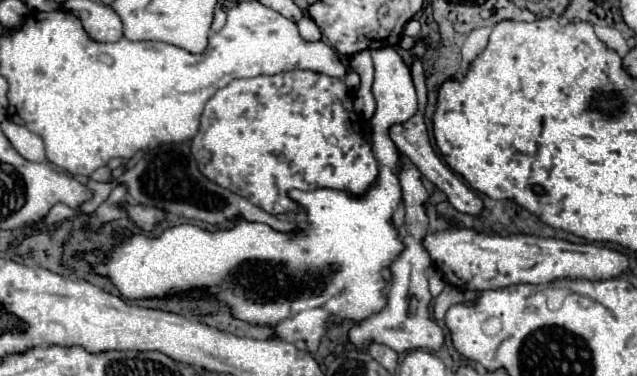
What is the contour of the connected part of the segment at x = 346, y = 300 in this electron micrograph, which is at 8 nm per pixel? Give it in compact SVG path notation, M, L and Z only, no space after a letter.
M376 48L376 50L372 50L370 54L372 54L372 60L374 60L374 84L372 84L372 94L374 94L374 98L376 98L376 112L374 112L374 116L370 118L370 128L372 128L370 138L372 138L372 152L374 152L374 156L376 156L376 160L378 160L378 178L368 186L366 192L362 192L360 196L354 196L354 194L350 196L350 194L346 194L344 190L332 190L332 188L318 188L318 190L312 190L312 192L290 190L290 192L288 192L290 200L294 200L294 202L304 210L304 214L306 214L306 226L304 226L304 228L298 228L298 230L294 230L294 232L278 232L278 230L270 228L268 224L262 224L262 222L248 222L248 220L244 220L242 216L236 216L236 218L232 220L232 224L234 224L232 228L216 230L216 232L204 230L204 228L200 228L200 226L196 226L196 224L170 226L170 228L166 228L160 236L132 234L130 230L122 230L122 228L120 228L120 230L116 230L116 236L118 236L120 240L116 242L116 246L114 246L106 256L100 256L100 252L94 250L94 252L80 252L80 258L86 260L86 262L90 264L92 272L96 272L98 276L110 278L110 282L114 284L114 288L118 288L118 292L120 292L120 296L122 296L124 300L188 296L192 290L198 290L198 288L200 288L200 290L204 290L206 296L214 296L224 308L228 308L228 312L230 312L234 318L244 320L244 322L254 324L254 326L270 326L270 328L274 330L274 338L276 338L276 340L284 340L284 342L298 342L298 340L302 340L302 342L306 342L306 346L308 346L310 352L316 352L320 340L324 338L324 334L326 334L328 328L332 326L332 322L330 322L332 316L336 316L336 318L340 318L340 320L352 320L352 322L358 324L358 322L364 322L364 320L368 320L370 316L378 314L378 312L386 306L386 292L384 292L384 290L388 288L388 280L382 276L382 272L384 272L386 268L390 268L392 262L394 262L394 260L400 256L400 252L404 250L404 242L400 240L400 232L398 232L398 228L396 228L394 222L392 222L392 216L394 216L398 204L402 202L402 188L400 188L400 178L398 178L398 170L400 170L402 158L400 158L400 154L398 154L398 150L396 150L396 144L390 140L388 130L390 130L390 126L394 126L394 124L402 124L402 122L410 120L410 118L416 114L418 104L416 104L416 90L414 90L414 84L412 84L410 68L404 64L404 60L400 58L400 54L396 54L394 48Z

